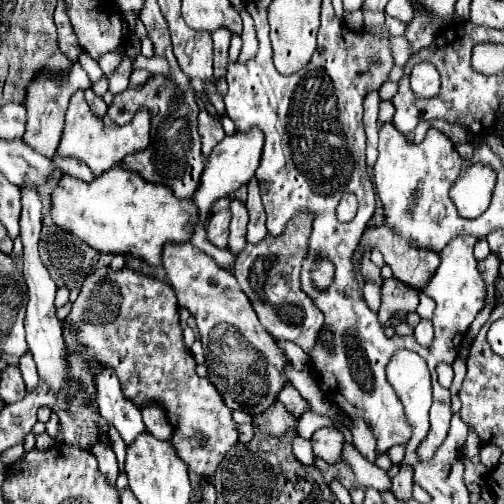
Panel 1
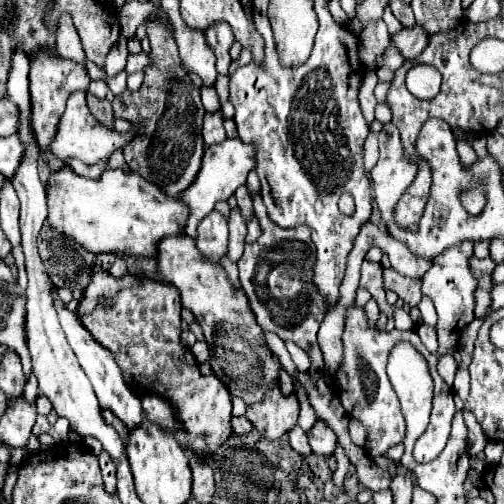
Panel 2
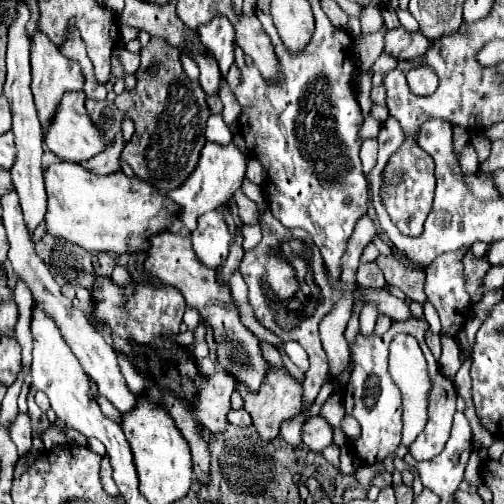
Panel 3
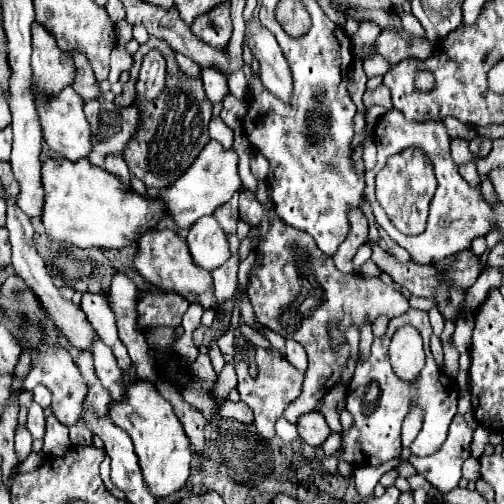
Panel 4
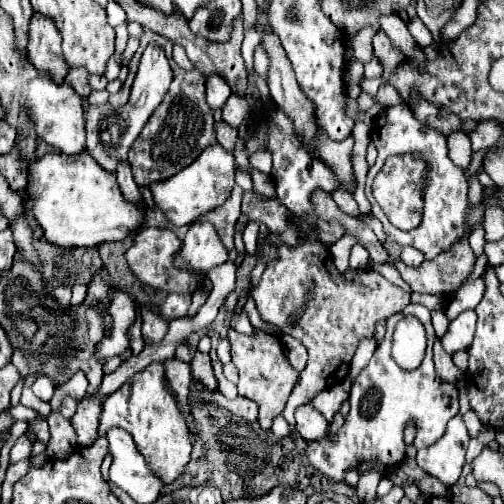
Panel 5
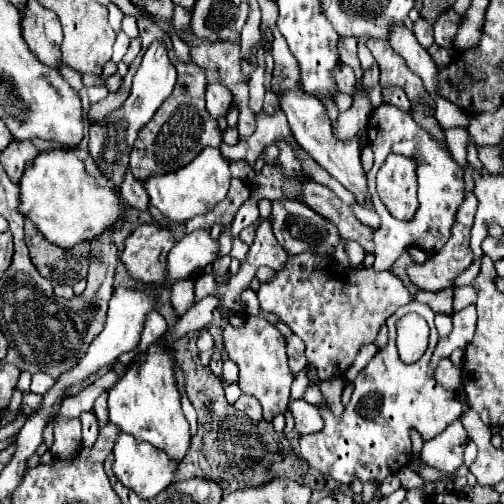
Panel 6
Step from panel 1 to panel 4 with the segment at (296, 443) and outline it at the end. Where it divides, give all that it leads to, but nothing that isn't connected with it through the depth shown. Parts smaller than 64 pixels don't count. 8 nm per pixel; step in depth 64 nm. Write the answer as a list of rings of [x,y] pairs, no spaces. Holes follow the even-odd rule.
[[[280,418],[276,422],[276,436],[282,438],[282,440],[286,440],[286,442],[292,442],[292,440],[298,438],[298,432],[296,432],[296,426],[294,424],[290,424],[288,420]]]

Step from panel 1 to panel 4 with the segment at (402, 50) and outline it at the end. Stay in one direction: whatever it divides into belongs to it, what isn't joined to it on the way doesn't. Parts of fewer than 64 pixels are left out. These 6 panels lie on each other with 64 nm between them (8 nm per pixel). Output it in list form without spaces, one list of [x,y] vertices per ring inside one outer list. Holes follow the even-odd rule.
[[[374,56],[372,60],[364,62],[364,72],[366,72],[368,78],[372,78],[372,76],[384,76],[388,70],[390,70],[390,64],[382,56]]]

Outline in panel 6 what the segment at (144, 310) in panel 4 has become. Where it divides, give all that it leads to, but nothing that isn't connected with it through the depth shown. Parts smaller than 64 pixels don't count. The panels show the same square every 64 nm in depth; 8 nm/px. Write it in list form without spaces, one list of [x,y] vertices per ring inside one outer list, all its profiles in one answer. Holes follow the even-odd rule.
[[[178,280],[174,286],[172,286],[172,306],[178,314],[184,314],[188,312],[188,308],[192,308],[192,304],[196,302],[194,298],[194,280]]]

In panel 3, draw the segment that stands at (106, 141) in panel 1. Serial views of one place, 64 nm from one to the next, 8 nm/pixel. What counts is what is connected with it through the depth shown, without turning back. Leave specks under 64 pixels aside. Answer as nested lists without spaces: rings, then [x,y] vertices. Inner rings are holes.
[[[66,92],[52,116],[52,122],[48,124],[46,128],[46,136],[44,136],[44,142],[46,146],[56,154],[60,156],[62,160],[68,160],[68,162],[84,162],[84,160],[90,160],[92,156],[100,154],[104,148],[106,148],[106,142],[102,138],[102,134],[96,130],[96,126],[90,122],[88,118],[88,112],[84,108],[84,92]]]

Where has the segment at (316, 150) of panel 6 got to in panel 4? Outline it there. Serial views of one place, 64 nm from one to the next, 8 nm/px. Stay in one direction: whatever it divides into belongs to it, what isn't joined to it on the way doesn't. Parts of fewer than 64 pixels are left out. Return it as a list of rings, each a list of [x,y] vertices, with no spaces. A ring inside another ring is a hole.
[[[252,20],[246,26],[246,36],[254,52],[254,58],[260,60],[262,84],[282,102],[290,102],[292,100],[292,72],[272,32],[268,32],[258,20]]]

